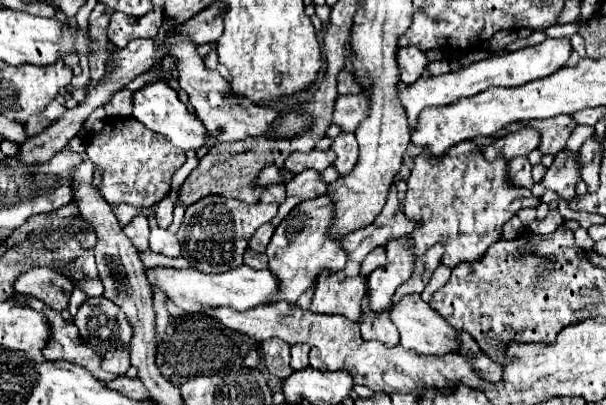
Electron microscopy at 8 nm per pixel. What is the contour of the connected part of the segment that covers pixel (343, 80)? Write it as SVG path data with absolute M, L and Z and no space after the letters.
M341 70L337 76L337 90L339 94L359 94L361 92L361 88L353 82L351 72L345 72L345 70Z

